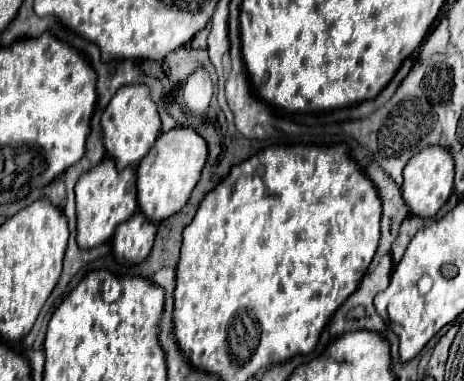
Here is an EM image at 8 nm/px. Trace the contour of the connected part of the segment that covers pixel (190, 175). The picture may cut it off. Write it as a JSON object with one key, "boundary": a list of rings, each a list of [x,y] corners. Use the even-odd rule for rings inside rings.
{"boundary":[[[176,127],[168,133],[160,133],[148,155],[138,165],[138,205],[142,213],[156,223],[178,213],[188,201],[194,185],[200,181],[206,159],[206,141],[192,127]]]}

